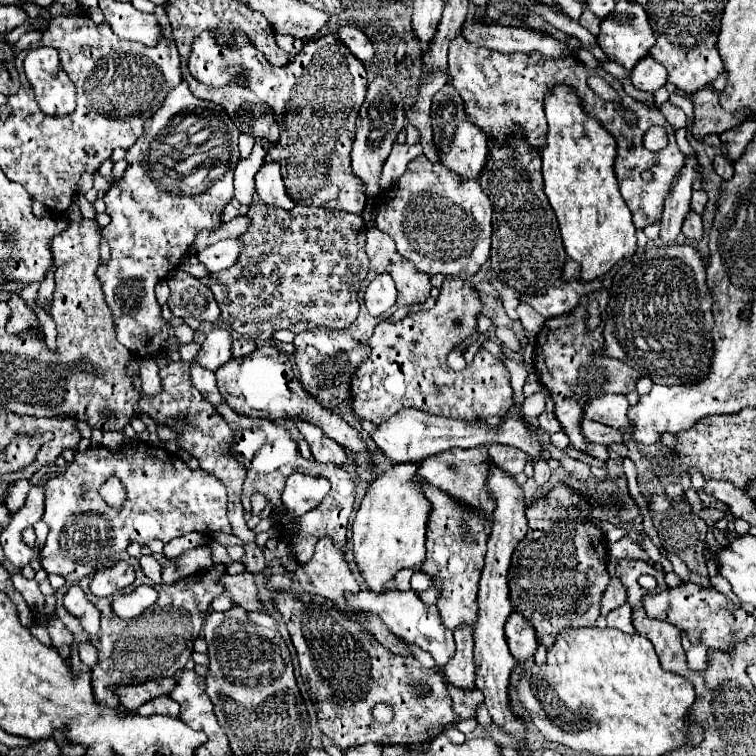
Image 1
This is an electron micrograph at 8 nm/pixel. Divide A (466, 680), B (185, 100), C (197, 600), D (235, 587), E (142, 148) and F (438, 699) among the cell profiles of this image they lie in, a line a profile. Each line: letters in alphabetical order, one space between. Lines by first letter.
A
B E
C
D
F

